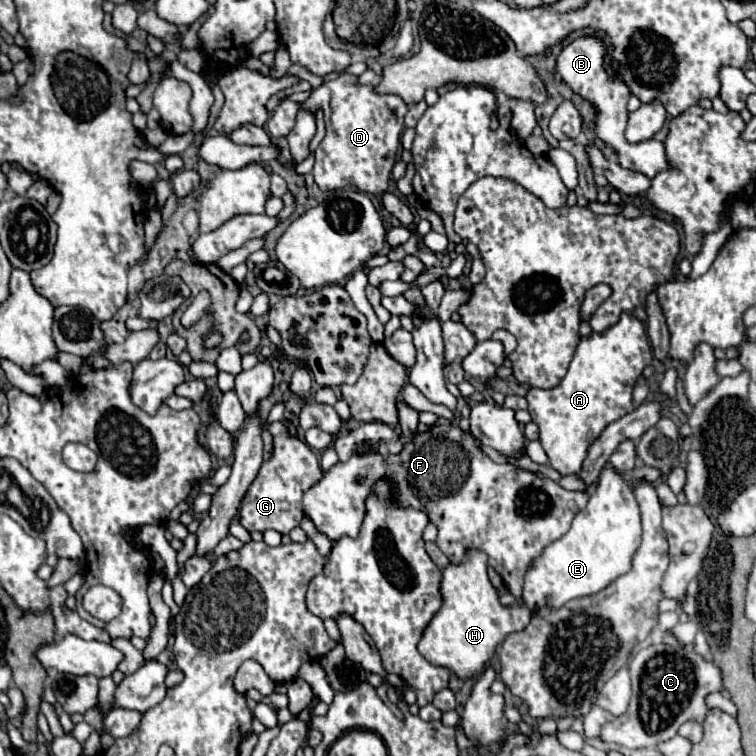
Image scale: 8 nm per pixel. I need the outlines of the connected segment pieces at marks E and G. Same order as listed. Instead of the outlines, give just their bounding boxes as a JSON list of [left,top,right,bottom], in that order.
[[523,468,641,610],[239,422,323,536]]

